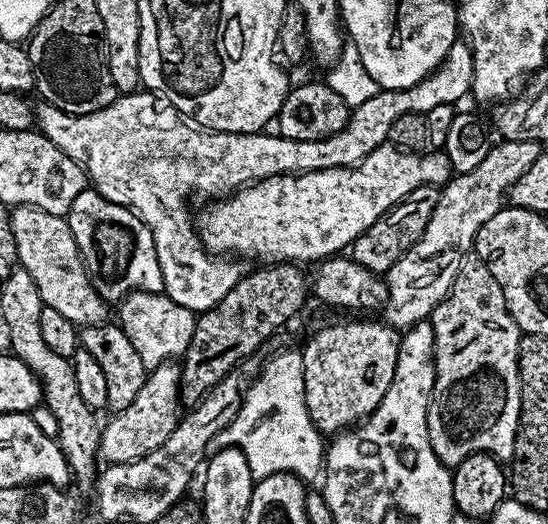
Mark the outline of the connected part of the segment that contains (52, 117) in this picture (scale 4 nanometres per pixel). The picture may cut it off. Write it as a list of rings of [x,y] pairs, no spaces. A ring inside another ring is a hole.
[[[457,41],[446,53],[437,67],[431,71],[418,85],[410,85],[406,89],[385,91],[380,89],[376,96],[351,108],[348,123],[341,131],[318,141],[290,141],[279,133],[226,133],[225,131],[205,131],[193,125],[180,110],[163,95],[155,94],[147,89],[135,93],[124,93],[106,105],[106,109],[98,109],[85,115],[71,115],[62,109],[46,102],[39,104],[34,111],[34,123],[40,134],[46,136],[66,157],[80,164],[94,182],[95,190],[105,195],[110,201],[120,203],[143,219],[145,225],[152,230],[154,249],[158,253],[158,265],[162,265],[163,293],[178,305],[185,306],[195,313],[208,311],[240,279],[242,268],[232,257],[213,257],[200,242],[200,232],[194,226],[194,215],[188,212],[188,198],[197,191],[208,197],[227,197],[246,187],[257,179],[269,179],[275,175],[298,175],[305,171],[318,169],[334,169],[335,167],[355,167],[374,149],[388,142],[390,125],[398,121],[406,113],[427,115],[437,105],[456,105],[463,95],[472,90],[474,77],[474,57],[471,46],[467,42]]]

